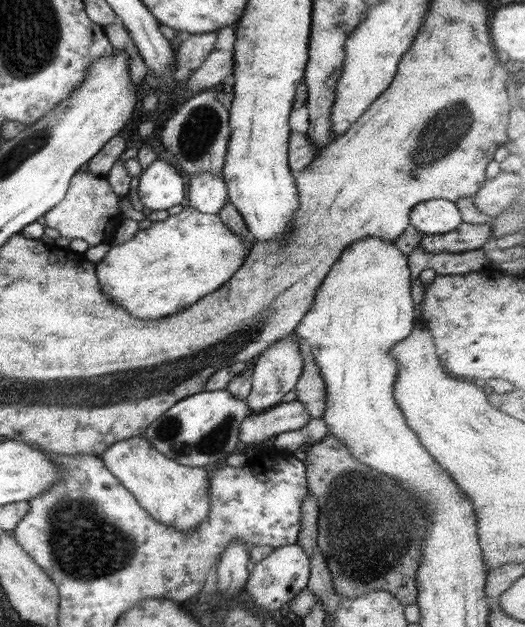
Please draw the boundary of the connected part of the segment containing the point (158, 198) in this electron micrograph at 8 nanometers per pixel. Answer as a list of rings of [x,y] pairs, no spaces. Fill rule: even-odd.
[[[156,159],[145,165],[138,184],[141,203],[153,211],[178,206],[186,196],[182,175],[164,160]]]

